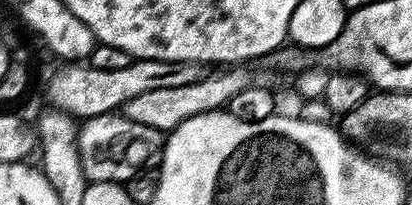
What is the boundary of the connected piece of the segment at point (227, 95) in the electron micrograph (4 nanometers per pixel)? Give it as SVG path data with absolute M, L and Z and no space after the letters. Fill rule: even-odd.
M221 69L218 75L206 74L195 85L182 85L175 89L155 89L139 97L131 97L123 108L124 118L136 123L138 128L150 127L162 133L175 130L183 121L195 117L204 111L220 111L243 89L251 85L251 79L245 69Z

